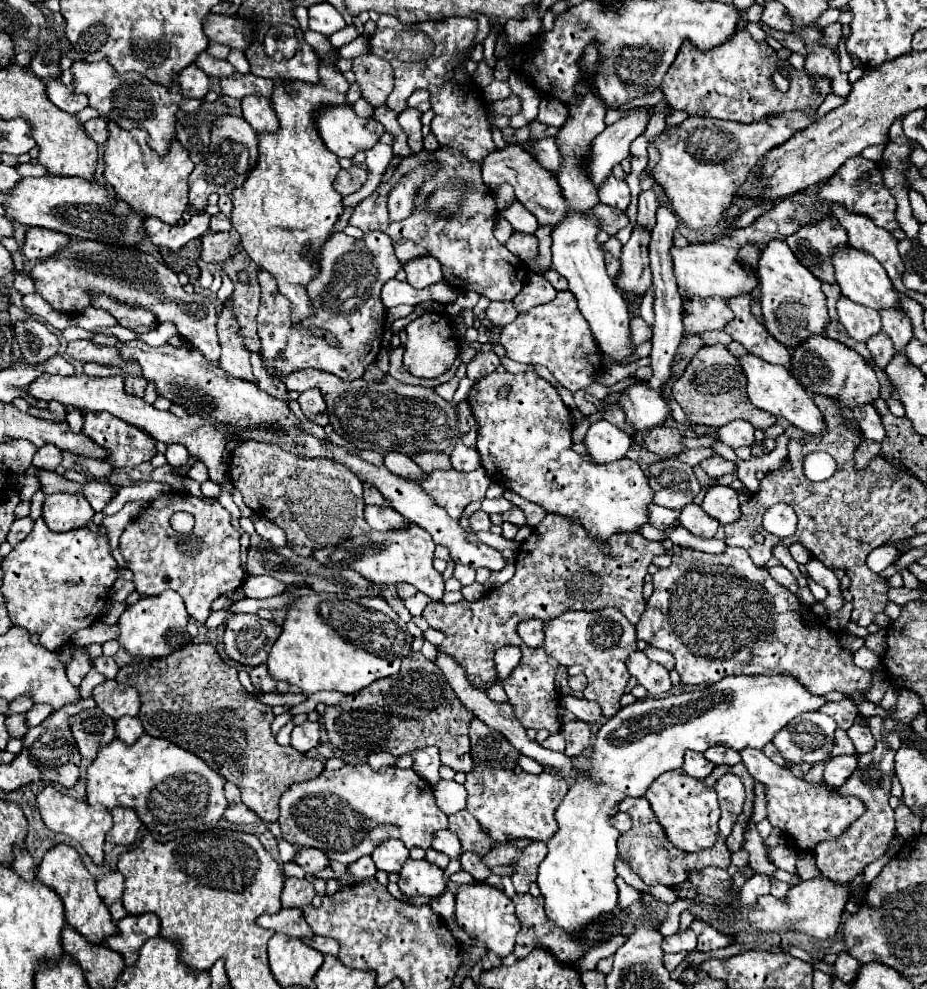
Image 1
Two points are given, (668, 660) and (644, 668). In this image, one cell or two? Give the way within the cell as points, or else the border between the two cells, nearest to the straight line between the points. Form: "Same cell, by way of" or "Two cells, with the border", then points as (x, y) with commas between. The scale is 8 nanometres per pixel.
Two cells, with the border (644, 652), (646, 654), (646, 657), (648, 657), (650, 661), (655, 661), (656, 663), (663, 665), (669, 672)

